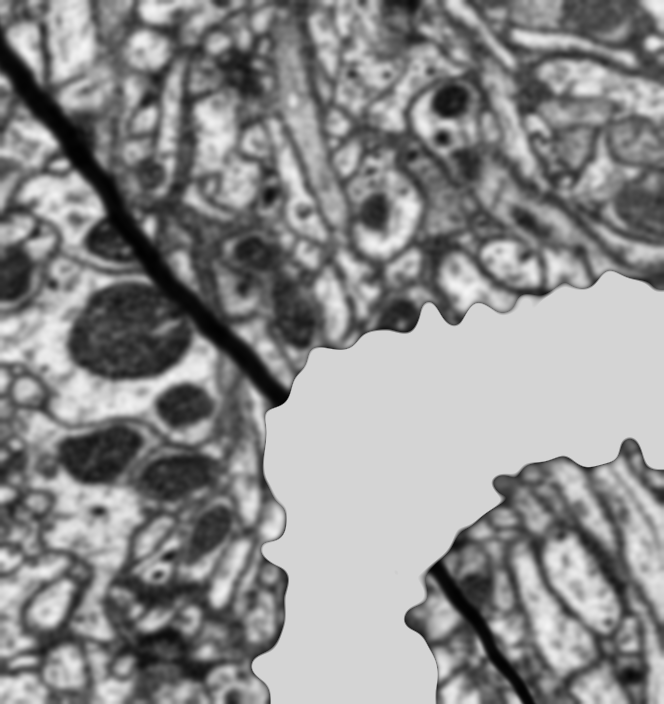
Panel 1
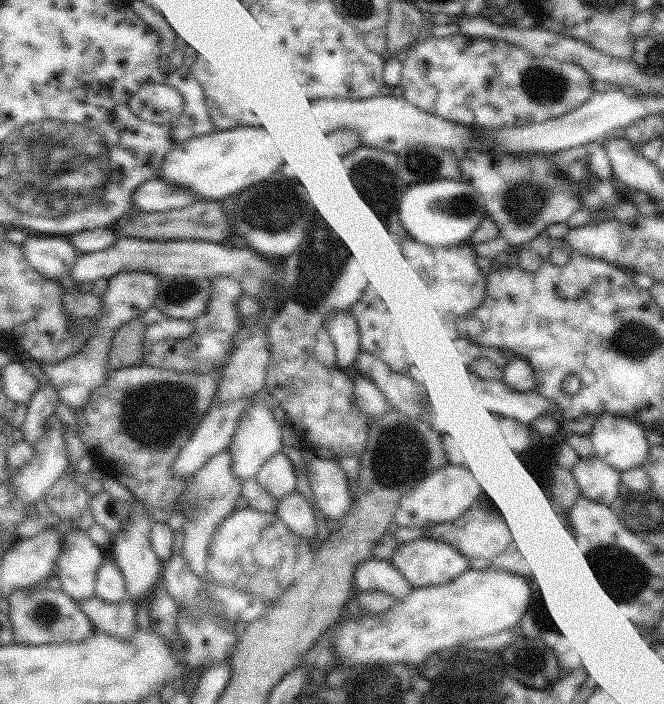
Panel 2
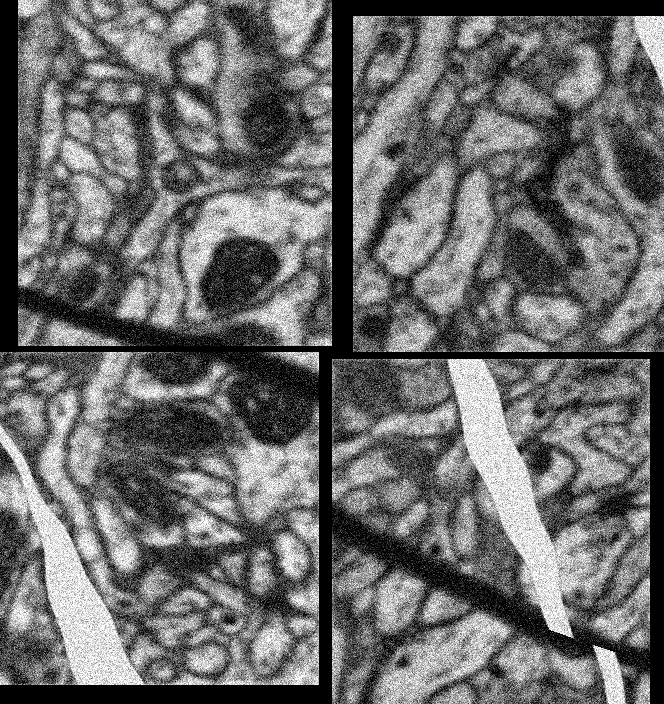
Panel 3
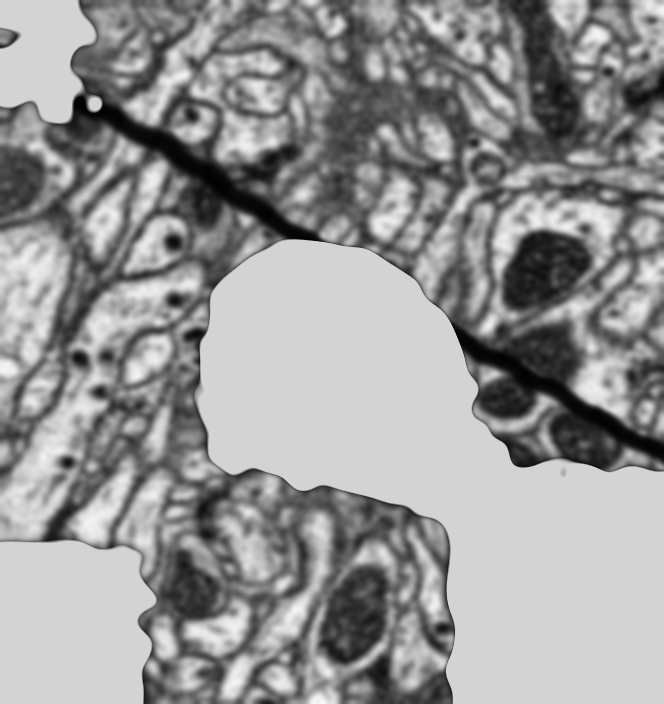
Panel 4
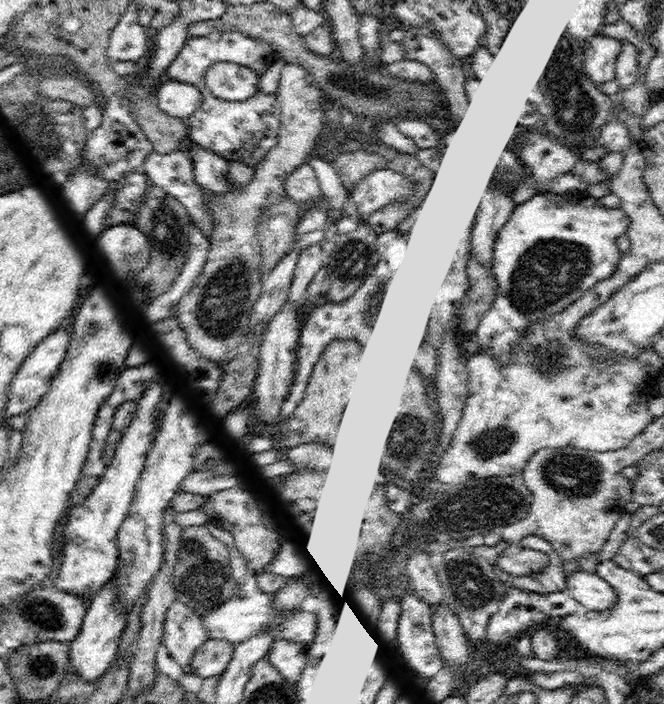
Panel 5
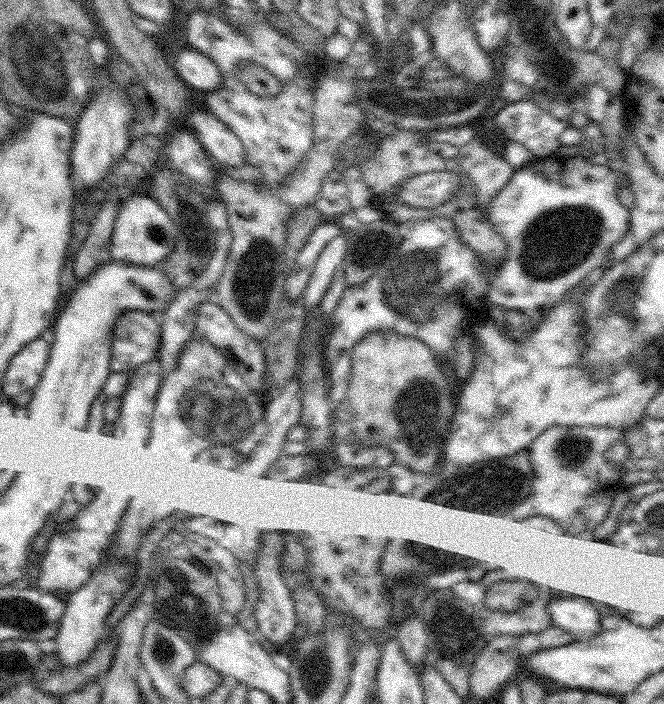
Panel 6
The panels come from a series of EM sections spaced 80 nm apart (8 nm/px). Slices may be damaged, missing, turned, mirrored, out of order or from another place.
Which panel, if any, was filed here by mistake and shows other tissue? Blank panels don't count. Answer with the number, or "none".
2

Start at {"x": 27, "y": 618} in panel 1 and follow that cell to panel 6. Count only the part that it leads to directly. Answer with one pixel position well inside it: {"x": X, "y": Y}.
{"x": 574, "y": 613}

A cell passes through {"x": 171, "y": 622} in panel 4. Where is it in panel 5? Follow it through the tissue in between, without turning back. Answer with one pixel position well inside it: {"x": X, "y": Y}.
{"x": 184, "y": 632}

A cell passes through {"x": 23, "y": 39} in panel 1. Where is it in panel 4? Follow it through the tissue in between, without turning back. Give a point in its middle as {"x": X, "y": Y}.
{"x": 585, "y": 51}

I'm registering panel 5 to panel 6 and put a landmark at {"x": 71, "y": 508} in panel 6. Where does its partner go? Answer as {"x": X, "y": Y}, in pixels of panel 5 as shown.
{"x": 83, "y": 489}

